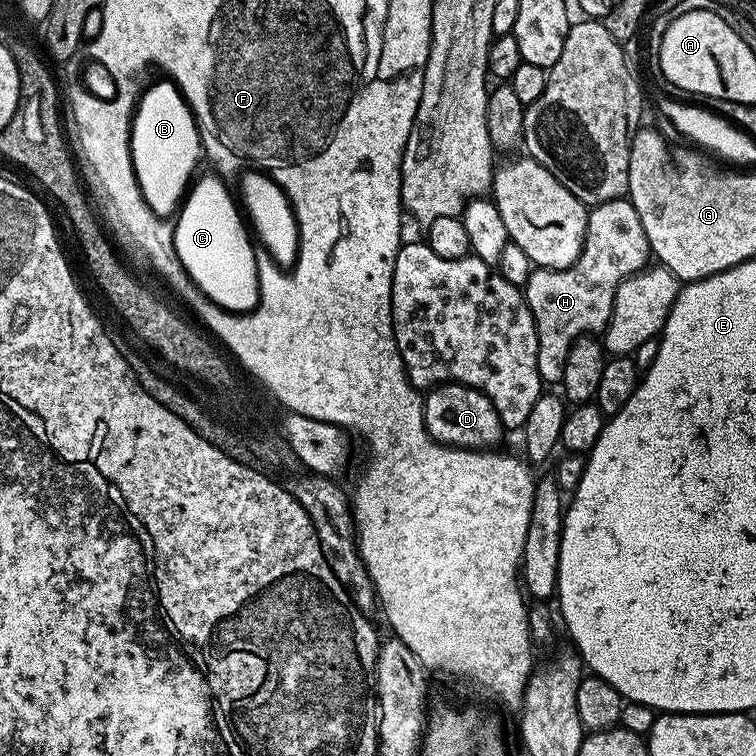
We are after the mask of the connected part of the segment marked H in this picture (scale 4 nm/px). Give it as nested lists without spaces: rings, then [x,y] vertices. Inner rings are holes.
[[[621,198],[595,205],[589,211],[584,231],[584,245],[569,268],[537,267],[528,275],[528,282],[523,285],[522,291],[524,299],[528,301],[528,309],[532,311],[532,321],[536,327],[538,374],[545,385],[559,385],[563,381],[566,370],[566,354],[570,354],[572,345],[576,343],[579,336],[600,334],[608,327],[608,319],[612,316],[612,307],[618,286],[627,276],[632,276],[645,267],[649,258],[650,249],[646,230],[642,230],[638,210],[634,210],[631,200]]]

